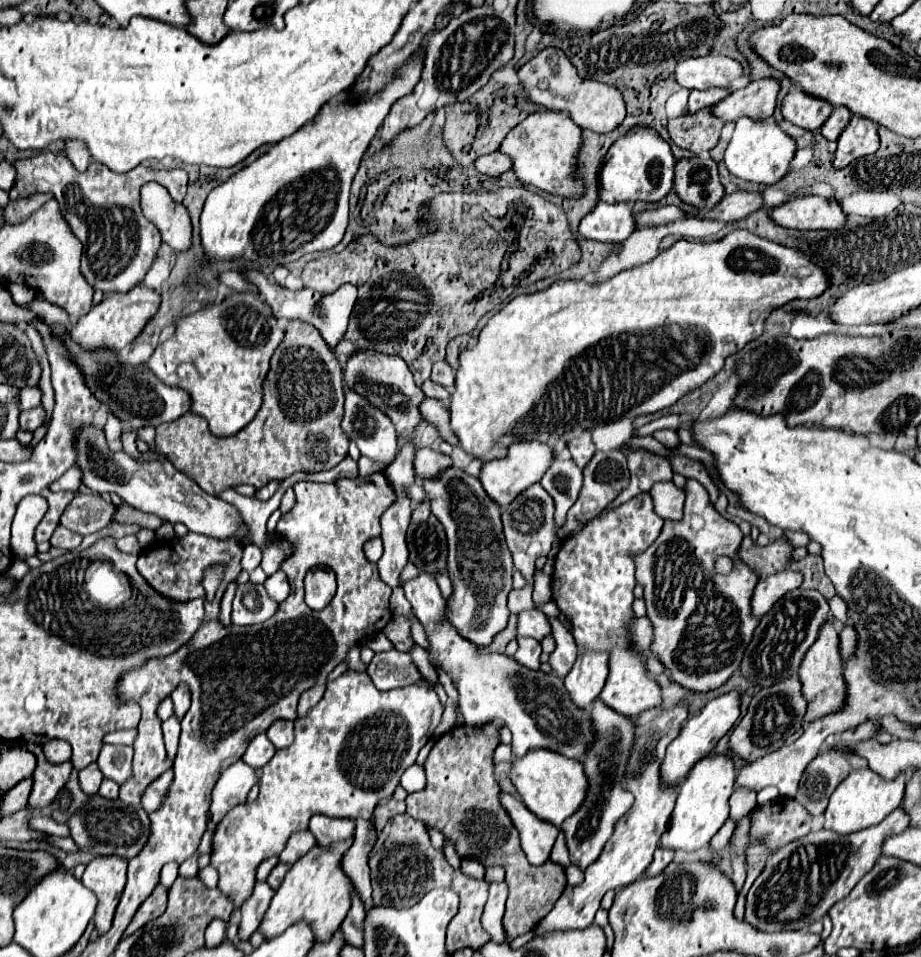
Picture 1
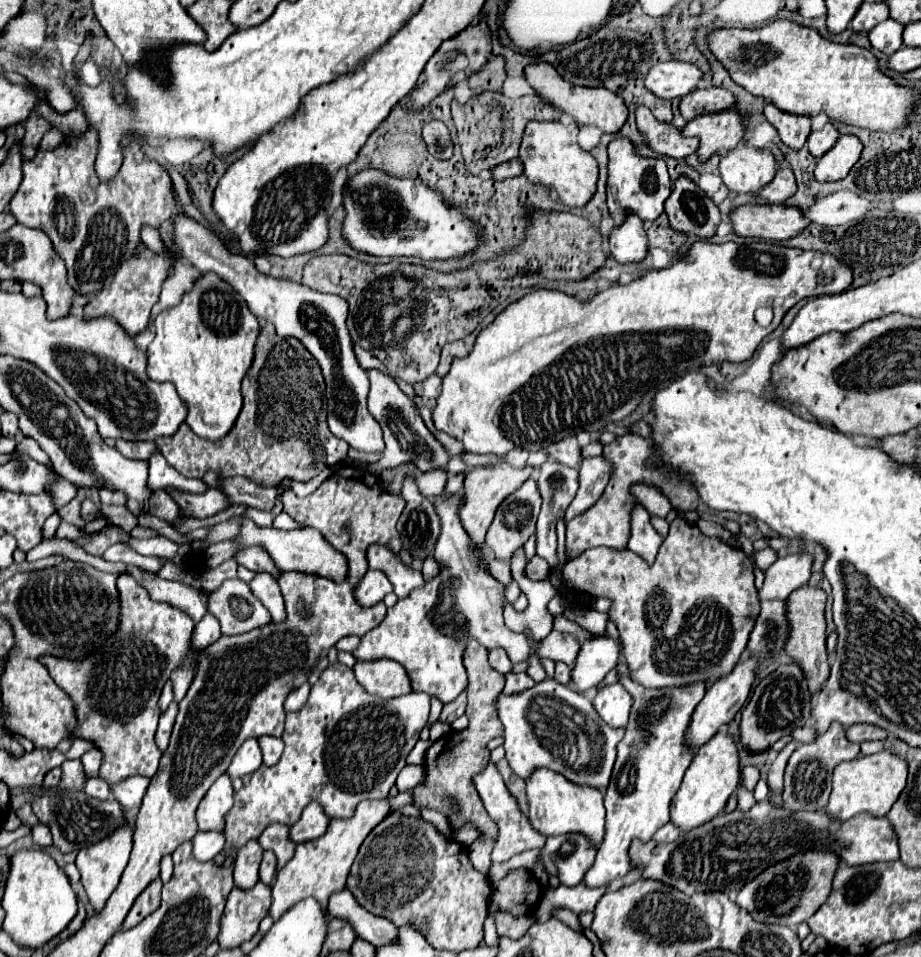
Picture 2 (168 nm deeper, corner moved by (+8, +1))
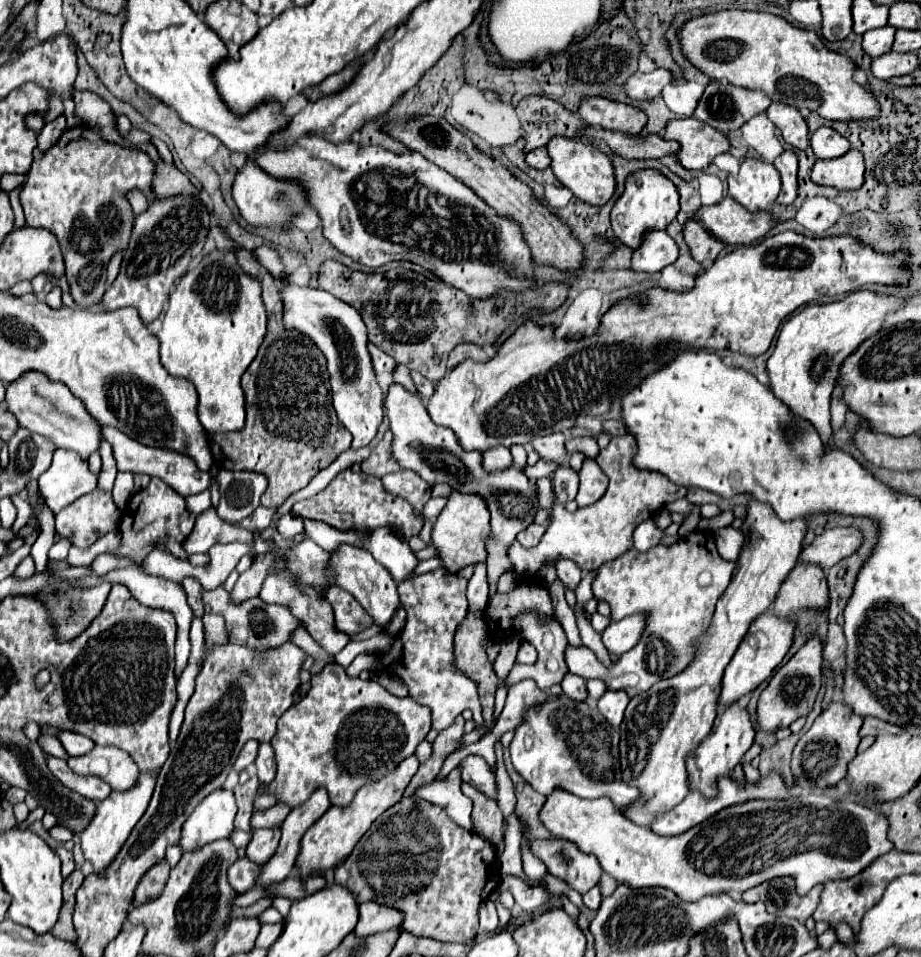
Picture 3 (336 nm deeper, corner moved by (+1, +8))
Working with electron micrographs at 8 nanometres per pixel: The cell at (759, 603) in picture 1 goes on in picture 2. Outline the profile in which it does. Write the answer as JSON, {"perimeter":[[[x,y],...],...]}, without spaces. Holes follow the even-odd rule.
{"perimeter":[[[788,554],[778,558],[766,572],[764,572],[764,584],[758,590],[760,600],[784,600],[790,596],[792,590],[802,588],[808,578],[810,578],[810,568],[812,568],[812,558],[808,554]]]}

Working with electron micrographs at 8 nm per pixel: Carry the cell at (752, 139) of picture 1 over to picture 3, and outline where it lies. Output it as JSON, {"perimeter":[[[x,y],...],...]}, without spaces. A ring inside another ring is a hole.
{"perimeter":[[[743,159],[739,173],[729,175],[727,183],[729,183],[729,197],[733,197],[737,203],[741,203],[751,213],[769,211],[771,203],[777,199],[779,189],[781,189],[777,169],[771,163],[763,163],[761,159]]]}

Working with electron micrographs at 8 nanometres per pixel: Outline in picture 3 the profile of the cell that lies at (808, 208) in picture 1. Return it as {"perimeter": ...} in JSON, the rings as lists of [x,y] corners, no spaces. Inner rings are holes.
{"perimeter":[[[725,197],[717,205],[701,207],[695,213],[695,219],[725,245],[751,245],[773,229],[771,213],[751,217],[751,213],[741,209],[741,205],[735,205],[731,197]]]}

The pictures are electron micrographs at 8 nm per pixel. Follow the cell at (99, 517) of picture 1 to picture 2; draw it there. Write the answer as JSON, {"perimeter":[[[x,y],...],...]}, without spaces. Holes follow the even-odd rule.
{"perimeter":[[[56,512],[56,514],[52,514],[52,516],[46,520],[46,524],[44,524],[44,538],[54,536],[60,524],[62,524],[62,516],[60,516],[58,512]]]}

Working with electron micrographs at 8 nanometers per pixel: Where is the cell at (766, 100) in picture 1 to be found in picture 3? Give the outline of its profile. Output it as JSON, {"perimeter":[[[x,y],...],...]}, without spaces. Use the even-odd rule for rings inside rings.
{"perimeter":[[[693,117],[671,119],[661,137],[679,143],[675,159],[689,171],[703,171],[715,155],[729,149],[729,141],[725,135]]]}

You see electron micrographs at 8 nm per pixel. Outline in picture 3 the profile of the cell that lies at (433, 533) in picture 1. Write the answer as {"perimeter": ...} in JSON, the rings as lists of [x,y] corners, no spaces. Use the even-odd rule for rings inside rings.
{"perimeter":[[[405,469],[385,475],[383,485],[389,489],[389,493],[395,493],[407,499],[415,507],[417,513],[421,513],[423,505],[431,497],[431,485],[427,485],[427,481],[423,481],[417,473],[411,473]]]}

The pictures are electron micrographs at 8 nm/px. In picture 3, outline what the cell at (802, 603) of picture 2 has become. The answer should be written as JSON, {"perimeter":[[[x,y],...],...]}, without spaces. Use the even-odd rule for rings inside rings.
{"perimeter":[[[799,561],[781,583],[773,603],[773,613],[785,617],[799,609],[825,609],[827,605],[829,589],[823,569],[815,563]]]}

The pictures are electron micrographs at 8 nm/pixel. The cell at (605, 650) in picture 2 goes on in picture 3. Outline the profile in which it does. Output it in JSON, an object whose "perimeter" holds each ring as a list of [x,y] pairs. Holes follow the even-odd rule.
{"perimeter":[[[635,613],[621,621],[613,621],[601,635],[603,645],[607,647],[609,653],[619,657],[625,651],[629,651],[631,647],[635,647],[635,643],[639,643],[639,639],[645,631],[645,625],[647,625],[645,613]]]}

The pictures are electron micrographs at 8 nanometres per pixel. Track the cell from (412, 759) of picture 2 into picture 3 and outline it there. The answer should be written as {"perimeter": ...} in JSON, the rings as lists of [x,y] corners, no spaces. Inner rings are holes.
{"perimeter":[[[415,755],[403,759],[391,773],[387,773],[385,777],[377,779],[377,781],[369,781],[365,783],[353,797],[353,801],[347,807],[337,807],[331,805],[323,817],[319,821],[315,821],[315,825],[311,825],[301,841],[301,853],[297,859],[297,869],[303,873],[303,877],[311,875],[311,869],[331,869],[333,865],[341,863],[347,859],[347,855],[351,853],[351,849],[355,847],[355,841],[359,841],[359,837],[371,827],[371,823],[383,813],[387,811],[391,805],[395,805],[401,797],[403,791],[407,787],[407,783],[411,781],[411,777],[417,773],[419,761]]]}

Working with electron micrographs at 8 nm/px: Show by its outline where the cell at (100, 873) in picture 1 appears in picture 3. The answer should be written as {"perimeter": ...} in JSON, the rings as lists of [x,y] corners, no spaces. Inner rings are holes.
{"perimeter":[[[159,771],[139,773],[137,783],[129,791],[111,791],[111,795],[107,799],[99,801],[93,819],[89,821],[87,829],[83,829],[83,833],[79,835],[85,859],[93,863],[95,871],[103,871],[111,863],[111,857],[115,857],[115,853],[119,853],[119,845],[123,845],[123,841],[129,837],[135,823],[143,817],[143,813],[149,805],[149,799],[153,795],[157,773]]]}

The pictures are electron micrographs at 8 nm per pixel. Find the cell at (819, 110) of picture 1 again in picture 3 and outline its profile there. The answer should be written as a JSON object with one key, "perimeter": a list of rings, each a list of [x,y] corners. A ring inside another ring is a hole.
{"perimeter":[[[773,103],[765,115],[781,131],[781,137],[789,145],[793,145],[795,149],[809,147],[809,131],[807,131],[805,119],[795,107],[785,105],[785,103]]]}

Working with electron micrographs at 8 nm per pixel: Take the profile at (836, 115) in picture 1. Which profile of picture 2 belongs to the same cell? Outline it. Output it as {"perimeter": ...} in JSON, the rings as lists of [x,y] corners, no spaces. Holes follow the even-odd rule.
{"perimeter":[[[826,122],[826,126],[824,126],[822,130],[810,132],[806,146],[808,146],[808,150],[812,152],[812,156],[820,158],[824,152],[828,152],[828,150],[836,144],[838,136],[840,136],[840,132],[836,130],[836,126],[834,126],[832,122]]]}

